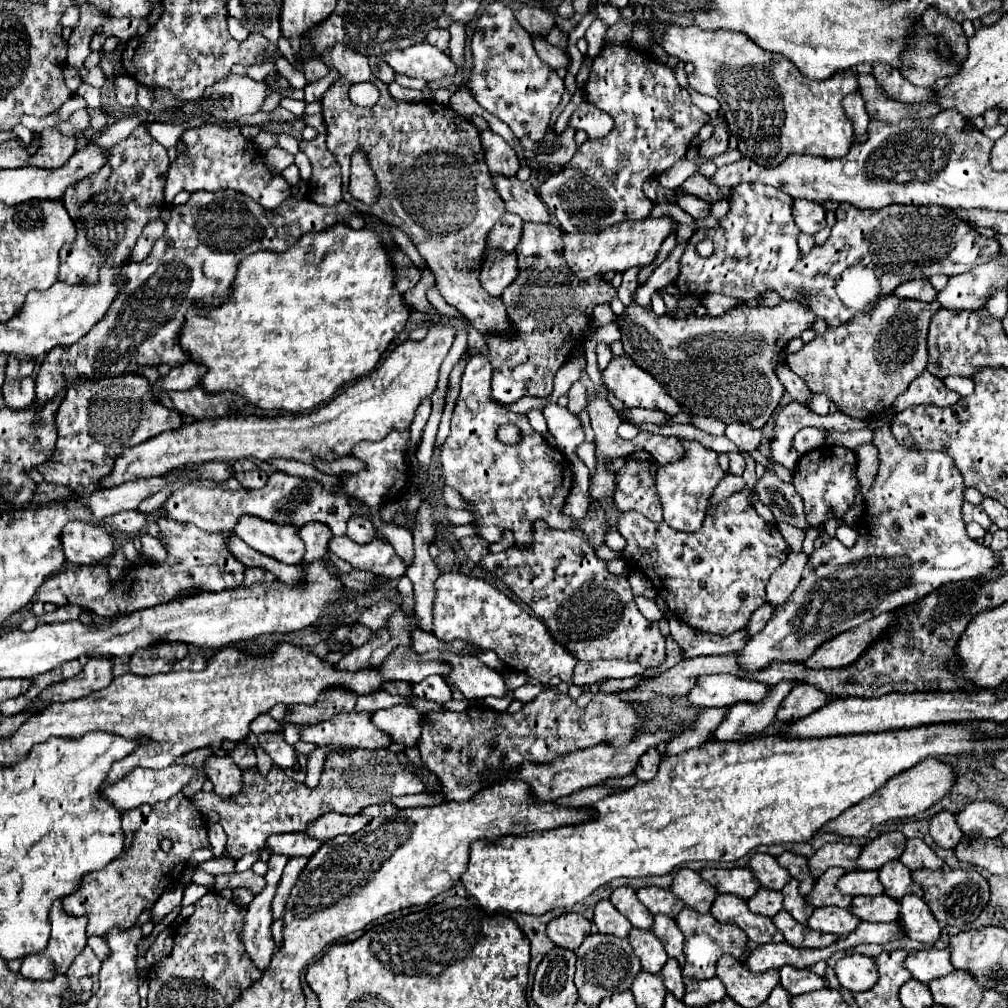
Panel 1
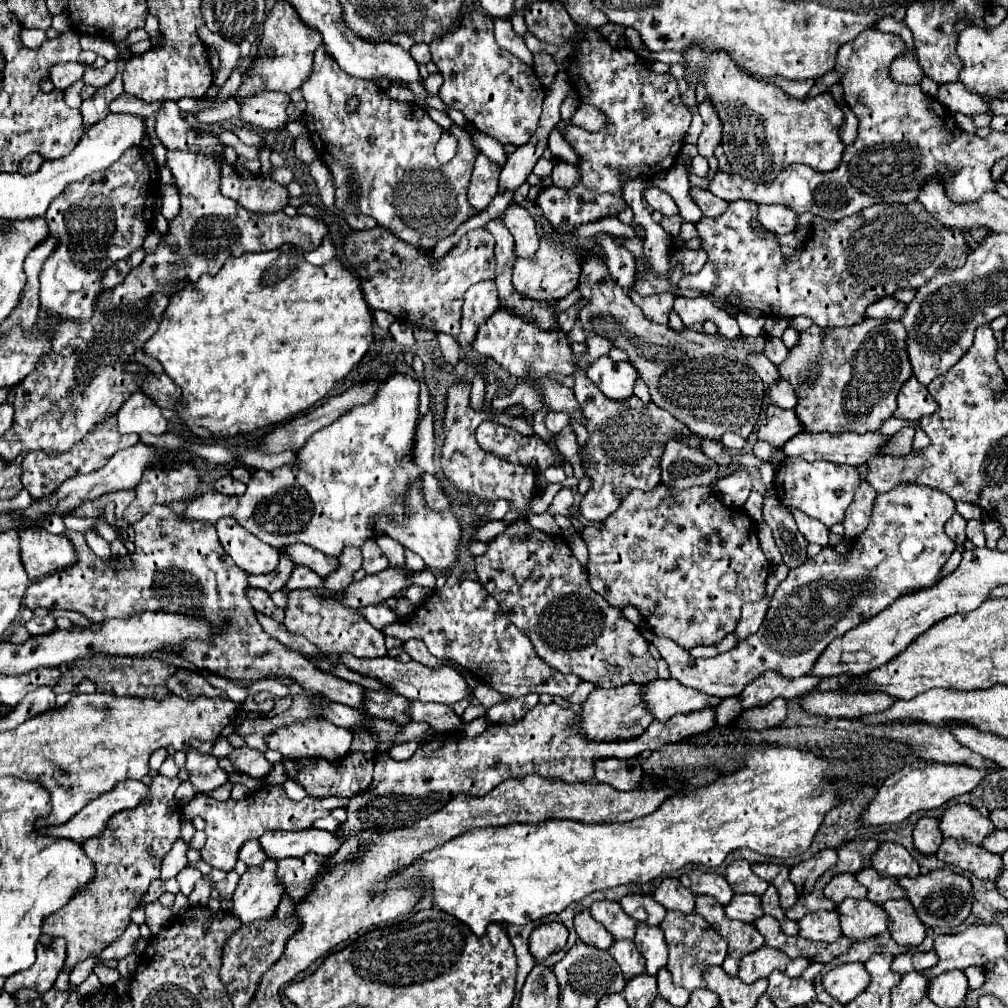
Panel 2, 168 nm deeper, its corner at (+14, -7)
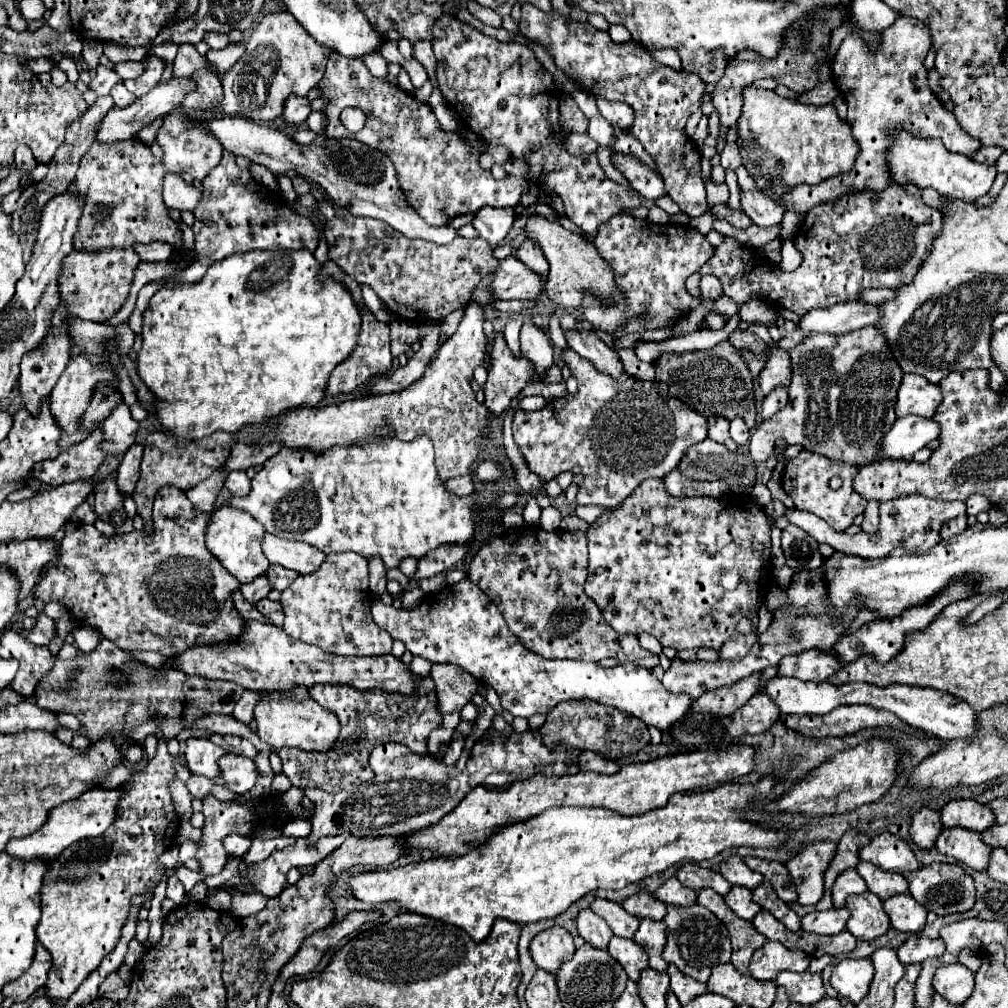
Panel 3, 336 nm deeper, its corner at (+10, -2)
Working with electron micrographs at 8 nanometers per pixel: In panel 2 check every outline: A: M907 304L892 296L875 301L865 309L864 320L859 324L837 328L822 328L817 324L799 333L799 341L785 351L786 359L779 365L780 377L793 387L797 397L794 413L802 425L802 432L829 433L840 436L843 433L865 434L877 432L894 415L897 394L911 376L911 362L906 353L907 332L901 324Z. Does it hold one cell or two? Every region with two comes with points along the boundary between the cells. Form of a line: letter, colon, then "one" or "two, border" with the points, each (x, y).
A: two, border (864, 318), (882, 320), (899, 320)

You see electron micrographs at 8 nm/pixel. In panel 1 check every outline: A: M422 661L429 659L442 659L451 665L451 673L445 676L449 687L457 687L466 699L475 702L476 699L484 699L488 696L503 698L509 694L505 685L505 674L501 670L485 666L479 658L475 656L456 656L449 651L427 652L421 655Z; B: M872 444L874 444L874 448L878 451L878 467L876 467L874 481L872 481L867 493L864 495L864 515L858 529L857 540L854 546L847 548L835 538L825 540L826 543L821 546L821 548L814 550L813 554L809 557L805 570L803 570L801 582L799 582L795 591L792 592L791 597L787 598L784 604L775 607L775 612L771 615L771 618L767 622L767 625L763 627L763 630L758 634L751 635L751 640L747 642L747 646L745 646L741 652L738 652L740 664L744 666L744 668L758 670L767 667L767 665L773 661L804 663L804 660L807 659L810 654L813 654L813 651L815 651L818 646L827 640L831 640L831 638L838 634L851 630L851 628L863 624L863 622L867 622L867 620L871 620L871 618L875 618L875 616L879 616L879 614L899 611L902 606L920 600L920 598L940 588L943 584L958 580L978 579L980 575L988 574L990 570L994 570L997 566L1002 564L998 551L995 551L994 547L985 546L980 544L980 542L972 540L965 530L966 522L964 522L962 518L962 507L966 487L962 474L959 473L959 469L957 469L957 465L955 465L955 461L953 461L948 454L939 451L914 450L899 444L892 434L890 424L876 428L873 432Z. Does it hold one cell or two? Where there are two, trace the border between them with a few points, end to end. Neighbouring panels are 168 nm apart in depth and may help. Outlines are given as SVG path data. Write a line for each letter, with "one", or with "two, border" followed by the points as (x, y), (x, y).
A: one
B: one

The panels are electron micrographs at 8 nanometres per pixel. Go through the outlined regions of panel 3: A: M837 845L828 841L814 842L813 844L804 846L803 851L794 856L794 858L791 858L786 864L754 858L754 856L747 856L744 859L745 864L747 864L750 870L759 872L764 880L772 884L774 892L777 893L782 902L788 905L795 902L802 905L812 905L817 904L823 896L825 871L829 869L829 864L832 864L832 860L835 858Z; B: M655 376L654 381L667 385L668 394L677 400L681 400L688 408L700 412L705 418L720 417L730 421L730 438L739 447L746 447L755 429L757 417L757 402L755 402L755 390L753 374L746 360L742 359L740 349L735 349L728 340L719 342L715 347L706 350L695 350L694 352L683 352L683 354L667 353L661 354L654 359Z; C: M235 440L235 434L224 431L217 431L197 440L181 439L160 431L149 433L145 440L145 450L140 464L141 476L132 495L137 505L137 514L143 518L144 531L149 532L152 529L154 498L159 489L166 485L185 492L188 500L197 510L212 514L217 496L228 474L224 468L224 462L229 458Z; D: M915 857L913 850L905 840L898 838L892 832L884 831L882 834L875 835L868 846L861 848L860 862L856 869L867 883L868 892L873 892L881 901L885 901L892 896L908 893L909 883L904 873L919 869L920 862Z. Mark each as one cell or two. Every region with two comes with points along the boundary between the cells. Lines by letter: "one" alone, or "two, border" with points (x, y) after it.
A: two, border (786, 864), (793, 883), (798, 901)
B: two, border (729, 420), (734, 417), (740, 417), (752, 430)
C: two, border (223, 465), (221, 464), (207, 478), (185, 492)
D: two, border (860, 861), (870, 861), (883, 869), (895, 870), (903, 874)

